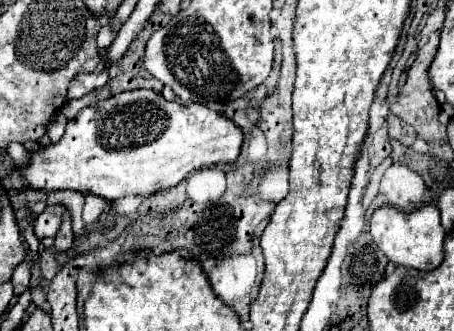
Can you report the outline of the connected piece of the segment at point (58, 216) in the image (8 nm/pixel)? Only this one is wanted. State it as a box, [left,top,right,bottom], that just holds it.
[34,205,66,239]

